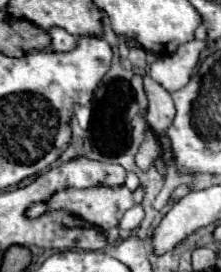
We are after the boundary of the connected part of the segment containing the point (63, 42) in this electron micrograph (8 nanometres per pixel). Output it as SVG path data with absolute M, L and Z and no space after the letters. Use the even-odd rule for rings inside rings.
M51 29L49 35L53 39L53 45L51 45L53 51L71 51L71 47L75 47L75 39L79 39L77 35L71 35L63 29Z

